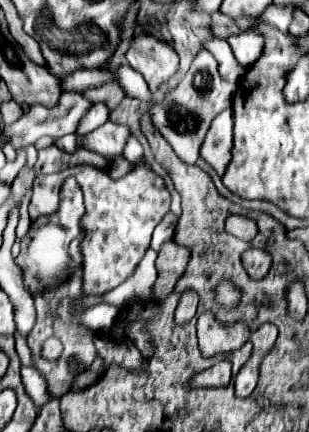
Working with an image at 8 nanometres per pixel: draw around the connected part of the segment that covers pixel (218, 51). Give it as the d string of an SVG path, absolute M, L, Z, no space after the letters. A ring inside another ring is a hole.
M213 38L213 40L203 42L203 48L209 50L209 52L215 56L215 60L217 60L217 64L219 64L219 74L223 76L223 80L237 84L239 78L245 74L247 68L243 68L243 66L237 64L237 60L235 60L235 56L233 56L227 40Z

